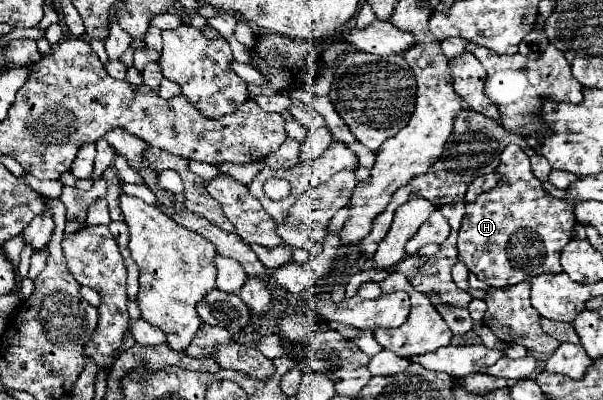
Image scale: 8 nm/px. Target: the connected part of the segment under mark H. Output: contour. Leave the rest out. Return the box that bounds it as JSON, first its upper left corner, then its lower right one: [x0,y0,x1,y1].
[458,145,576,287]

